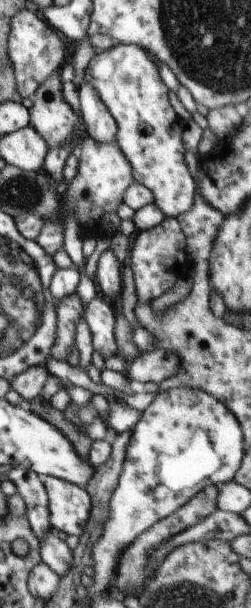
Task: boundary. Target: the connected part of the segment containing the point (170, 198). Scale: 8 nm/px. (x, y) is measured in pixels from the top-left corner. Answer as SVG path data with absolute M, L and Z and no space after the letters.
M118 43L96 54L88 62L84 82L98 92L115 119L115 142L128 158L135 182L151 190L154 202L166 217L176 218L191 210L197 182L185 160L184 122L169 103L170 88L162 81L157 63L152 58L140 46Z

